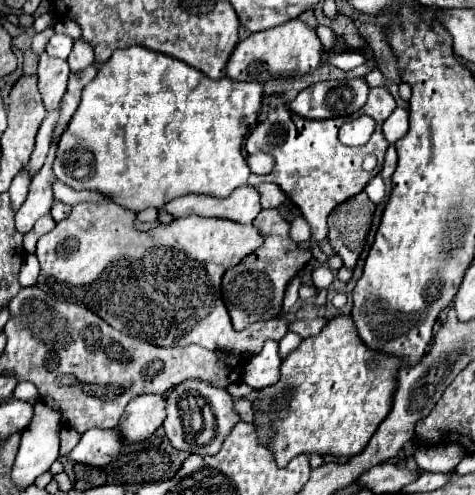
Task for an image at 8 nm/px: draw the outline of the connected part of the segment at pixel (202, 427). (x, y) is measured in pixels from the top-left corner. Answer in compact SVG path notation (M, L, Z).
M185 380L167 392L167 418L163 428L177 450L199 456L215 456L223 446L223 438L229 436L231 428L239 420L239 414L233 410L233 398L223 388L215 388L201 380Z

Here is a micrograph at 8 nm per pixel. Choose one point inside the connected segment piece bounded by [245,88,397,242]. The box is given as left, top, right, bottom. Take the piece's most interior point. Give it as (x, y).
(312, 167)

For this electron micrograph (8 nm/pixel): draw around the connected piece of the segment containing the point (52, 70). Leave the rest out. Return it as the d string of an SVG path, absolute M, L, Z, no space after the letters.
M47 52L39 56L37 78L39 78L39 92L47 112L59 108L59 102L67 90L67 76L69 76L67 60L47 56Z

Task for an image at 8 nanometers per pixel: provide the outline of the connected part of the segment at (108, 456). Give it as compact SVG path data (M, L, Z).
M91 428L87 430L79 444L69 454L71 462L81 462L87 466L107 466L121 456L123 436L119 428Z

